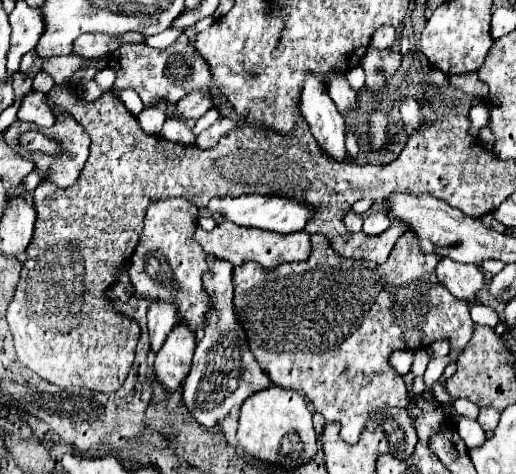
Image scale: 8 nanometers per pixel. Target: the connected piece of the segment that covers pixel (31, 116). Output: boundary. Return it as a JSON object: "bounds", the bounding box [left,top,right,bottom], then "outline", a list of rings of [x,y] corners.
{"bounds":[17,92,55,128],"outline":[[[43,92],[27,94],[19,112],[17,112],[17,118],[25,120],[25,122],[35,122],[43,128],[47,128],[55,122],[55,116],[53,116],[53,112],[47,104],[47,96]]]}

